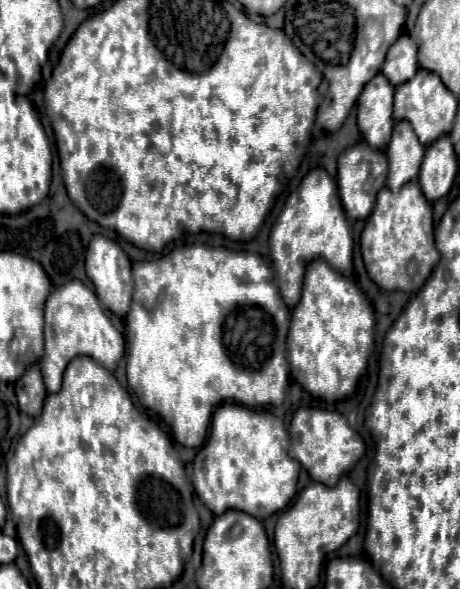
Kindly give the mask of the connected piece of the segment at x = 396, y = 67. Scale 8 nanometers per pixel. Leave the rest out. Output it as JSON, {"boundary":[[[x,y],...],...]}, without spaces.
{"boundary":[[[402,34],[388,50],[386,62],[382,66],[382,74],[390,80],[390,84],[398,86],[408,82],[416,70],[418,70],[418,60],[416,60],[416,42],[408,36]]]}

